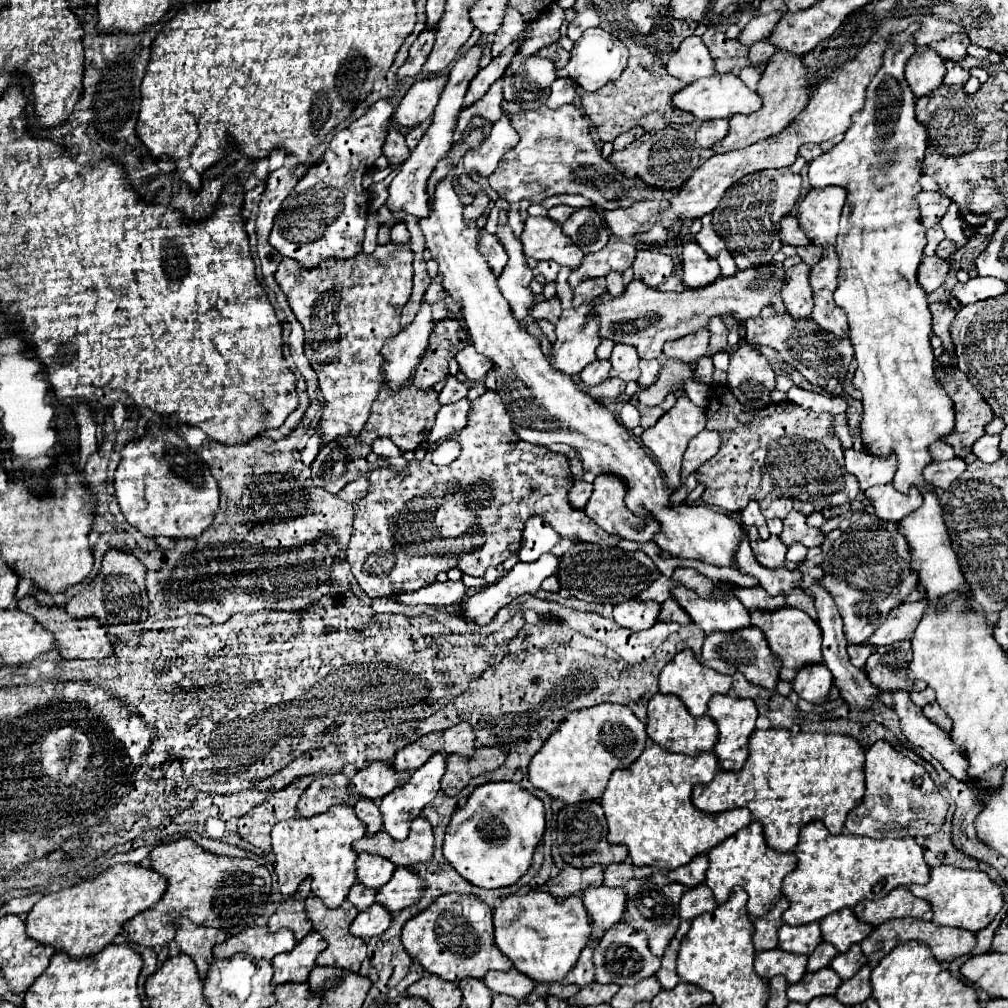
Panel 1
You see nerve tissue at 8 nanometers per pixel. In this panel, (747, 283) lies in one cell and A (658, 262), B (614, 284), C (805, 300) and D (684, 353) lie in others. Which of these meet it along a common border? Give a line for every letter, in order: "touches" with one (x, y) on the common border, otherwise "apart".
A: touches (644, 283)
B: touches (619, 295)
C: touches (782, 281)
D: touches (679, 338)

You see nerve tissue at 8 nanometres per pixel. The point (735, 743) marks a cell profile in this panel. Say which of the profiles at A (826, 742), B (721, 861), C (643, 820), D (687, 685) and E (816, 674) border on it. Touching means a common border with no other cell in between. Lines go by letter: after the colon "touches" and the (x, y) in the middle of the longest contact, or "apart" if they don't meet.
A: touches (746, 757)
B: apart
C: touches (717, 760)
D: touches (713, 696)
E: apart

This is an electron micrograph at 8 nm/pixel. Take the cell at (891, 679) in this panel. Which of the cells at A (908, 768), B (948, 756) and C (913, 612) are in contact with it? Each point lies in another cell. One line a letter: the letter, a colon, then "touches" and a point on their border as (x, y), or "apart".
A: apart
B: touches (902, 690)
C: touches (886, 645)

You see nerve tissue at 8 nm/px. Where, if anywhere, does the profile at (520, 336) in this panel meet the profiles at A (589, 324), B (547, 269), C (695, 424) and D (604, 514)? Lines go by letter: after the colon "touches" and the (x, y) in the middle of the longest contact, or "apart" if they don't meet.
A: touches (557, 370)
B: apart
C: touches (656, 462)
D: touches (626, 504)

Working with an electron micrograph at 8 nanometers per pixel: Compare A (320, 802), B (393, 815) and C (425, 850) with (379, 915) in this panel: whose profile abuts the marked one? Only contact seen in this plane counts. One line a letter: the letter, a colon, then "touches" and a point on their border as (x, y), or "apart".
A: apart
B: apart
C: apart

